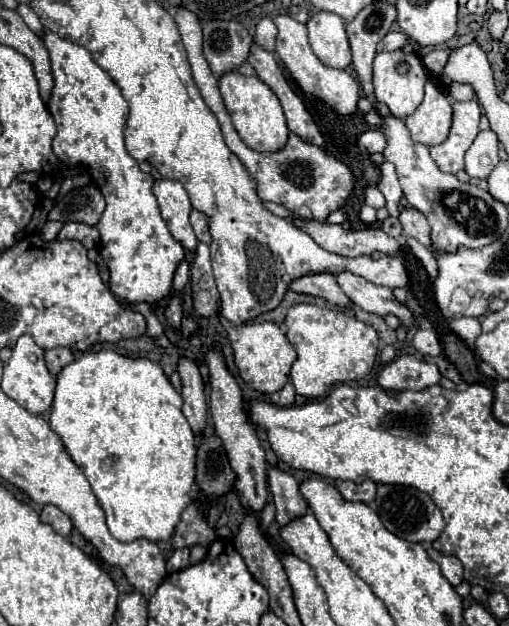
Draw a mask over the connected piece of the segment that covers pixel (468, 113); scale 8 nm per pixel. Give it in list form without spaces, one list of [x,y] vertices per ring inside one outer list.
[[[464,101],[452,105],[452,127],[448,133],[448,139],[440,145],[430,147],[430,155],[436,161],[436,165],[446,173],[456,173],[464,167],[464,153],[470,149],[472,141],[476,139],[478,121],[480,121],[480,107],[478,103]]]

